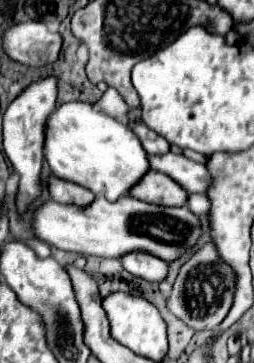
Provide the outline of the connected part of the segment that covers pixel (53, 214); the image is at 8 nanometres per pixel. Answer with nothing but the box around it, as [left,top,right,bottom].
[34,196,202,262]

